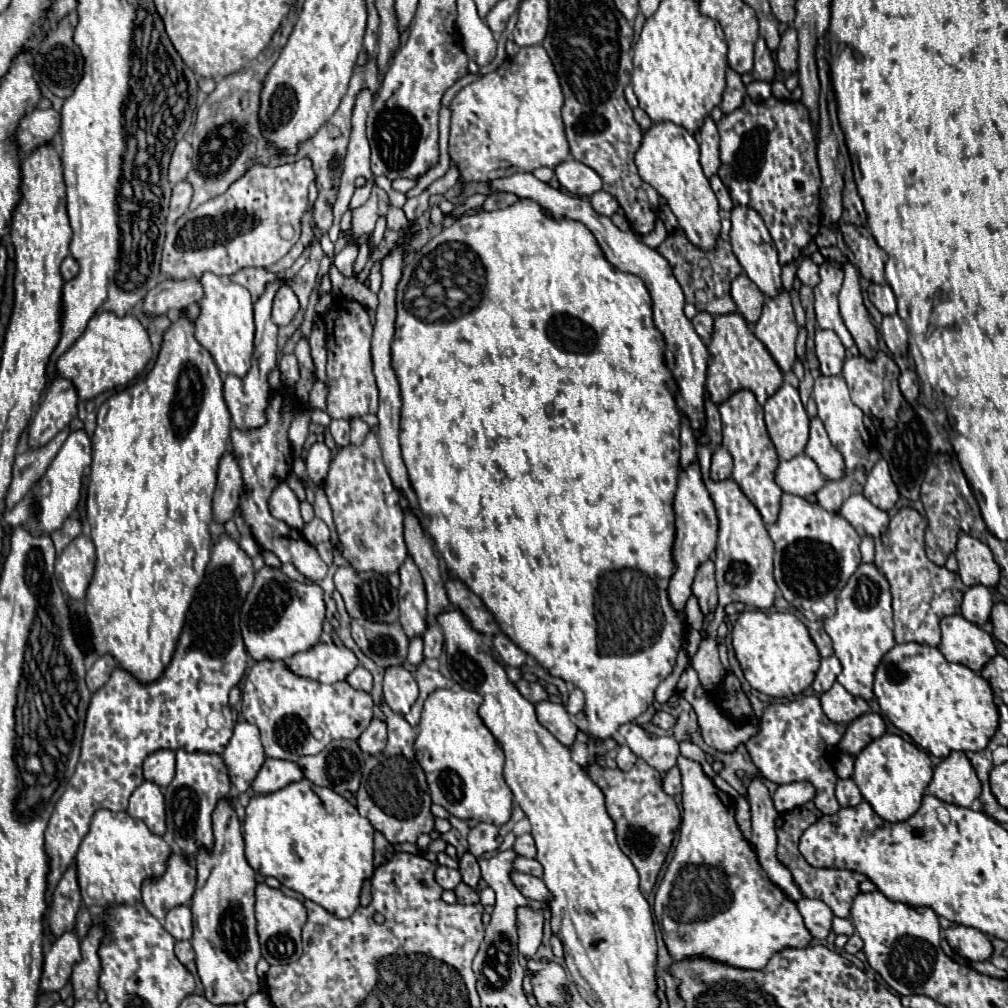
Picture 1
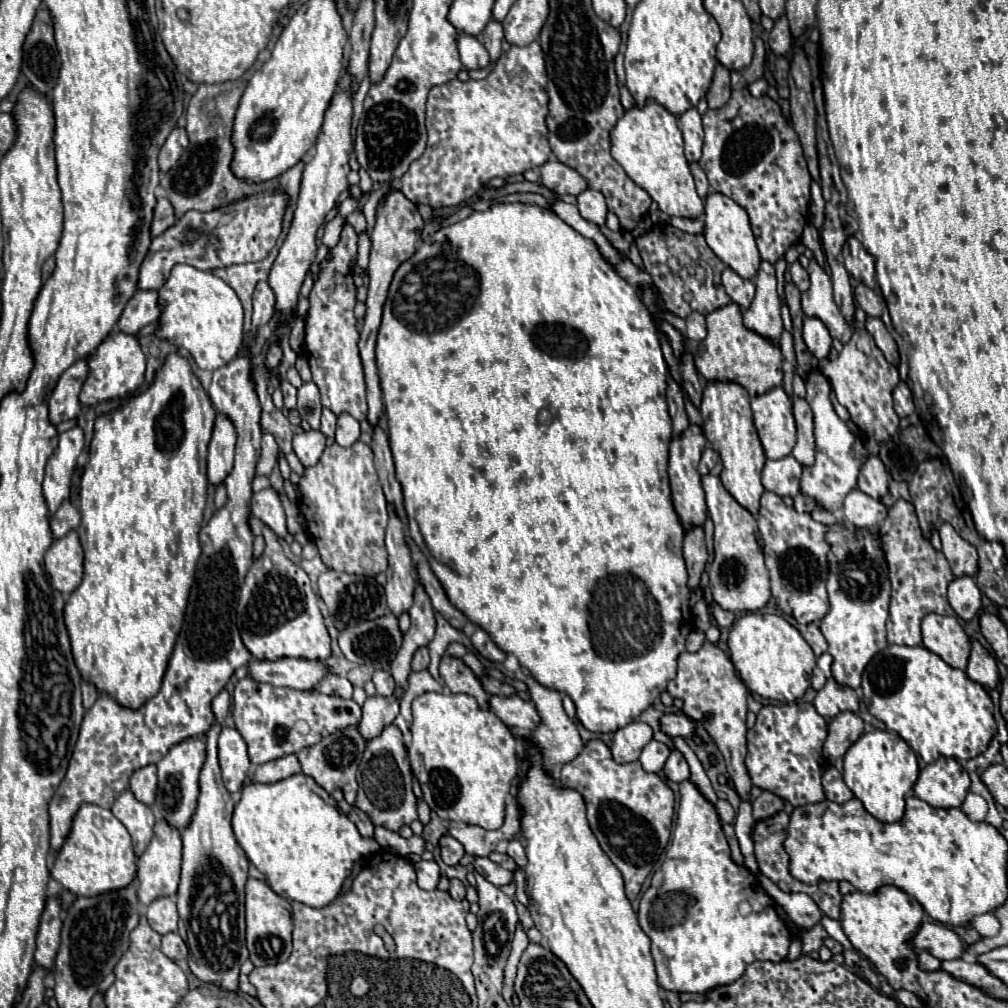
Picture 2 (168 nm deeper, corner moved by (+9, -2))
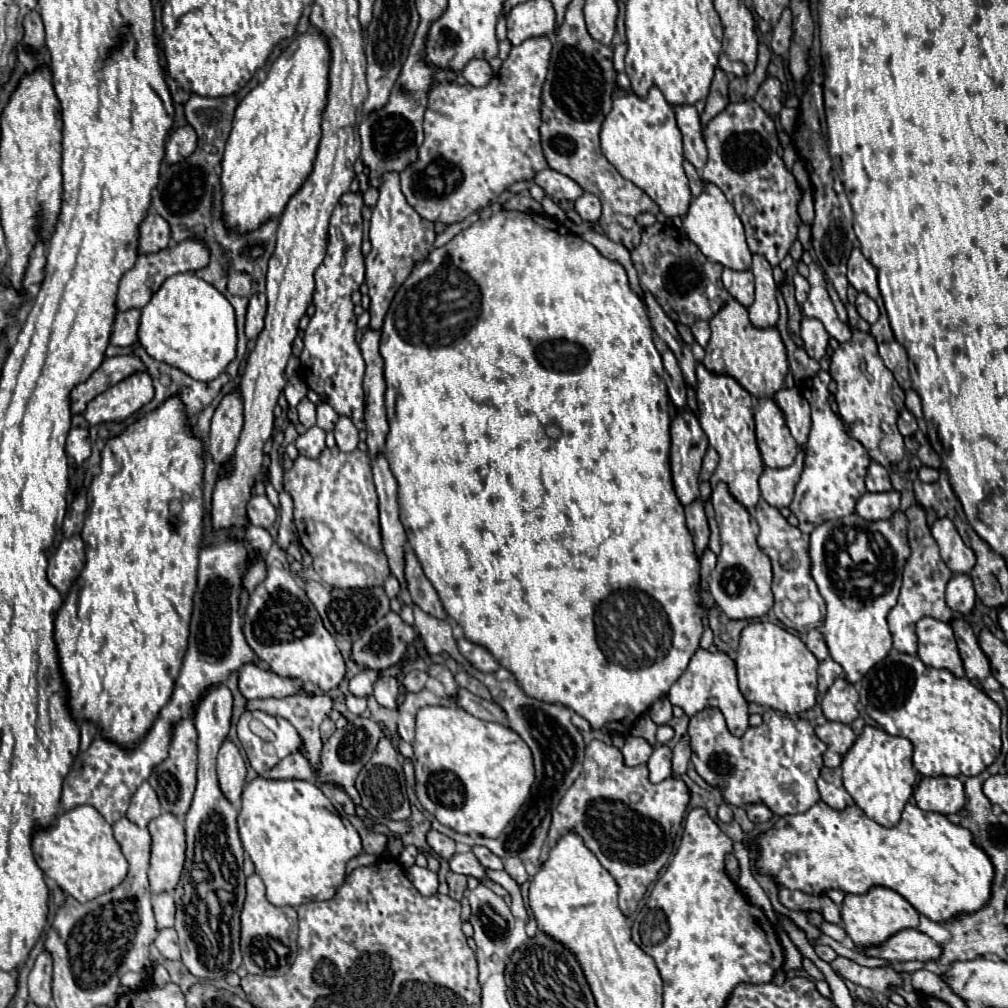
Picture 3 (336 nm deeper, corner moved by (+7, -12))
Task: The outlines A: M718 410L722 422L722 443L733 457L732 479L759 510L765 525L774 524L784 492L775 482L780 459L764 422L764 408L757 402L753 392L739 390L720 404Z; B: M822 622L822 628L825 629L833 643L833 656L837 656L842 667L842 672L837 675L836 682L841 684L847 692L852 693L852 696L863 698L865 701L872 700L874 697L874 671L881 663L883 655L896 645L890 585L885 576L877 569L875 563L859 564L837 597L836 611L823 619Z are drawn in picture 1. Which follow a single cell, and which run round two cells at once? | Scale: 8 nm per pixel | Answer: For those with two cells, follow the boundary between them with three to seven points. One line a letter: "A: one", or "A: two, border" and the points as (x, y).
A: one
B: one

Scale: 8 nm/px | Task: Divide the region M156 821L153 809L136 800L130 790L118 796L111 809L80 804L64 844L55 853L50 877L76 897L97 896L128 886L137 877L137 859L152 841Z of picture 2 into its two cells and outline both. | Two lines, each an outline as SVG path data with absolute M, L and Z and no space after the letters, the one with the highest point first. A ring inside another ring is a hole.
M126 790L115 800L111 811L130 833L134 854L140 859L154 837L153 828L157 819L153 809L136 800L134 794Z
M80 804L72 818L70 832L55 857L49 870L50 877L76 897L91 897L118 890L137 877L137 857L130 833L111 809L94 804Z

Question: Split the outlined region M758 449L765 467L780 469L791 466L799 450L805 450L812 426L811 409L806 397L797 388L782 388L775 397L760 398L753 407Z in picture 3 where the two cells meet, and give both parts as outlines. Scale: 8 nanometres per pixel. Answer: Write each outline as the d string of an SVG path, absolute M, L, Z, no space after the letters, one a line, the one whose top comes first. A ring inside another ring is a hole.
M782 388L775 395L776 404L780 406L790 433L799 450L805 450L812 426L811 409L806 397L797 388Z
M775 397L760 398L753 407L758 449L765 467L791 466L799 451Z

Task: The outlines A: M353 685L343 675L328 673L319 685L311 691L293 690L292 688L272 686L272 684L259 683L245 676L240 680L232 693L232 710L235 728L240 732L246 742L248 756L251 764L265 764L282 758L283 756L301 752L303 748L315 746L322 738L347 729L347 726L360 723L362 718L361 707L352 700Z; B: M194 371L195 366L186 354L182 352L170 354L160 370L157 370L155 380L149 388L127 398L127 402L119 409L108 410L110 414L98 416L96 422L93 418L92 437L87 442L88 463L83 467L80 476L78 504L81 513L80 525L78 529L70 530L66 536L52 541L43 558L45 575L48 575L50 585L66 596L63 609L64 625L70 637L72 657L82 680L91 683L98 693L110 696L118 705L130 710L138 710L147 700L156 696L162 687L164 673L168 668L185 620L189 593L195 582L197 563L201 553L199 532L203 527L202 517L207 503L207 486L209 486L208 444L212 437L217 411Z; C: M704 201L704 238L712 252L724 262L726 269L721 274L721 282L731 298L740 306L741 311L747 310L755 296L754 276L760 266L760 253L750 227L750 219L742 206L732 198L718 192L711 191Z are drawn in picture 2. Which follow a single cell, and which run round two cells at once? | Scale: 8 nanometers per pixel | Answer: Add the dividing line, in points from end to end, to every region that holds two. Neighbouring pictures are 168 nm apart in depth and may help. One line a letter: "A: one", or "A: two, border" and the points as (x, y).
A: two, border (310, 691), (328, 695), (335, 694), (350, 699)
B: two, border (77, 529), (77, 536), (83, 552), (83, 574), (79, 583), (66, 596)
C: two, border (726, 267), (729, 266), (743, 277), (752, 279)

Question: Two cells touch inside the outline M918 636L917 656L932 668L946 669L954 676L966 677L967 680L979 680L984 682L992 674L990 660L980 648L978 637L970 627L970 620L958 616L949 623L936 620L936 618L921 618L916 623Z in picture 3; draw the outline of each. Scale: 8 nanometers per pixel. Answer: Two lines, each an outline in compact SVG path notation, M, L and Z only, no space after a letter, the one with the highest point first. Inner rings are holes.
M958 616L949 622L954 630L958 651L964 663L965 677L967 680L984 682L992 674L990 660L980 648L978 637L970 627L970 620Z
M932 617L921 618L916 623L916 632L917 656L926 666L946 669L954 676L965 677L964 663L950 623Z

